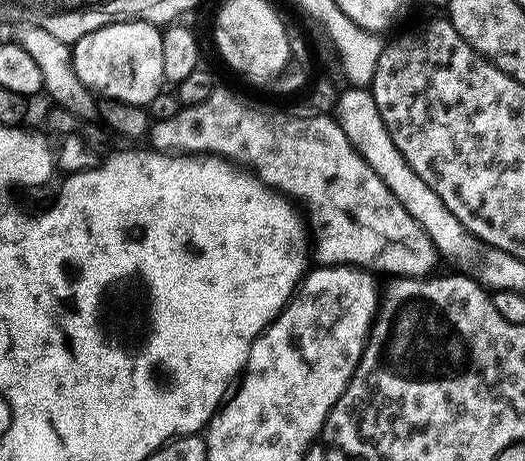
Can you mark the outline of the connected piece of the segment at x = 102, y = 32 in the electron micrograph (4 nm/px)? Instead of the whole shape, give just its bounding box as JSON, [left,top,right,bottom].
[71,21,165,108]

